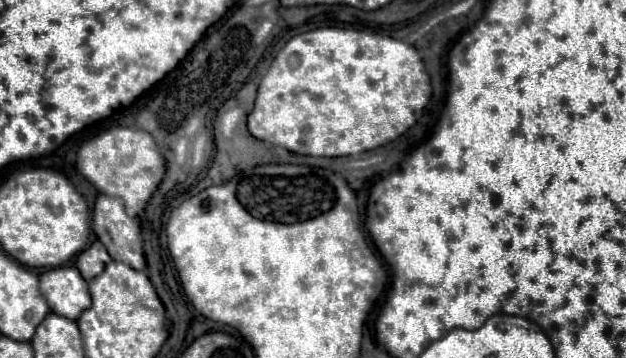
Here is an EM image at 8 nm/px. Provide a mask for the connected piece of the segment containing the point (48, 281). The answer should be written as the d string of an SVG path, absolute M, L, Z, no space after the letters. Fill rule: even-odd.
M60 266L40 276L40 292L48 300L54 314L76 320L88 306L92 306L88 284L74 266Z

